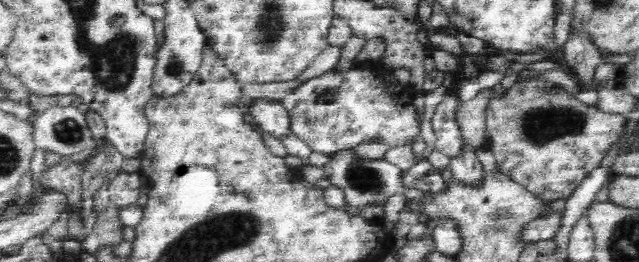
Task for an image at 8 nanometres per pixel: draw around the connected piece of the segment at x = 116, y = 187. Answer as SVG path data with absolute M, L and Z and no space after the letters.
M140 171L118 174L105 185L104 193L107 199L120 208L136 204L141 194L142 177Z

